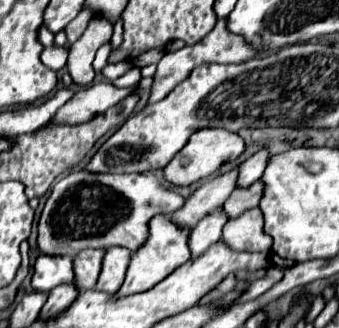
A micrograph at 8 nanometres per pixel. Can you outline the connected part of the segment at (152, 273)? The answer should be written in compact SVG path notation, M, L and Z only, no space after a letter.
M155 216L149 222L149 238L147 238L145 246L141 246L133 254L127 276L125 276L125 282L117 290L115 298L125 298L125 296L131 296L131 294L137 294L137 292L145 292L145 290L153 288L155 284L159 284L163 278L167 278L175 268L185 264L191 258L187 238L189 238L189 230L183 230L183 228L175 226L167 216Z

